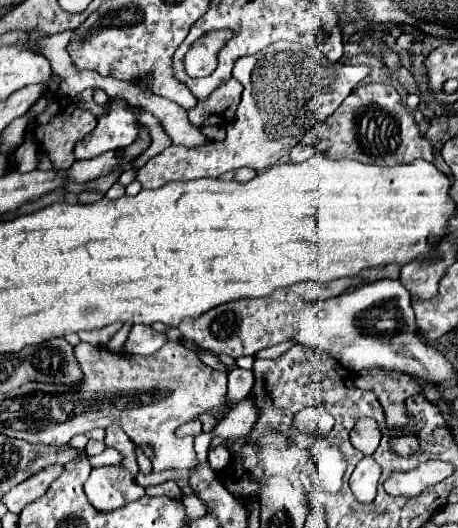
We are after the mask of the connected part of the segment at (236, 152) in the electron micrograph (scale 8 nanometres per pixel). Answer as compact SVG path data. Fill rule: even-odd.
M289 41L273 43L271 47L263 49L261 53L241 57L233 65L233 77L243 83L245 91L241 97L241 103L237 107L237 113L233 121L227 125L227 137L225 141L207 141L201 147L185 149L181 145L169 145L163 153L149 159L141 169L137 169L137 181L143 185L143 189L157 189L165 185L167 181L189 181L189 179L201 179L211 177L219 179L223 173L239 167L251 167L255 171L265 171L277 161L281 161L299 141L301 137L317 125L317 121L323 121L327 115L331 115L343 99L357 87L361 79L369 75L369 67L365 65L343 65L343 63L331 63L325 59L325 55L319 49L293 49Z

